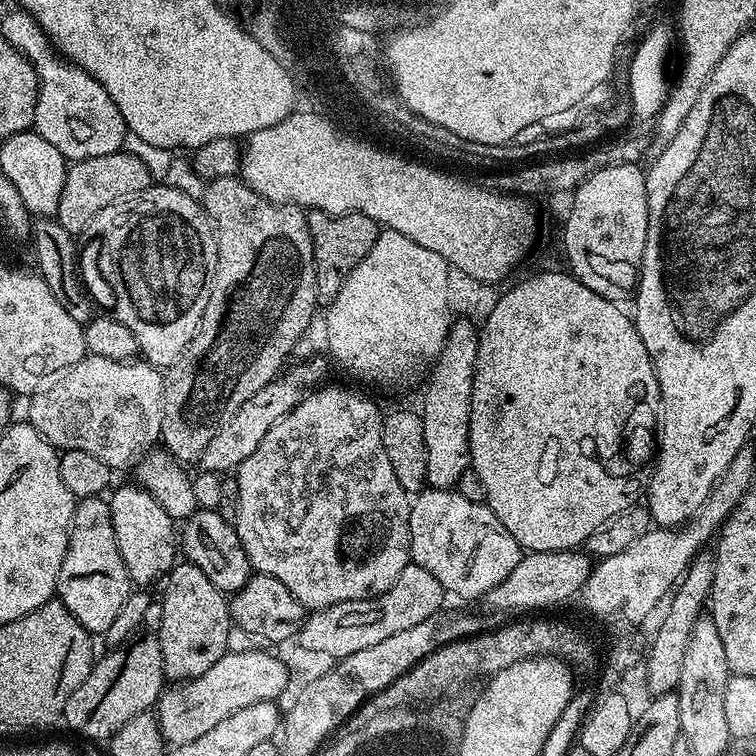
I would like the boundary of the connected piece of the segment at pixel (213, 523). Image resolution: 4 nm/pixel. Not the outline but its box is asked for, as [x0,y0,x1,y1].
[178,508,254,594]

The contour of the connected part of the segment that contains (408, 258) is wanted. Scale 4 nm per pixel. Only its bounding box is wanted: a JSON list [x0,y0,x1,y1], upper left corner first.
[324,228,450,384]

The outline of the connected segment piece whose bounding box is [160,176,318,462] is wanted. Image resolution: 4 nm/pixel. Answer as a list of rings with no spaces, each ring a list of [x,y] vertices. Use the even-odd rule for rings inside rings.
[[[236,176],[209,180],[206,187],[208,189],[205,190],[204,196],[202,195],[202,203],[204,213],[211,220],[216,234],[216,253],[218,254],[214,286],[210,290],[210,302],[206,302],[206,310],[202,314],[200,325],[194,334],[194,338],[188,343],[184,353],[166,369],[164,377],[164,405],[162,406],[160,440],[162,441],[163,450],[179,462],[187,462],[186,460],[199,461],[202,450],[206,450],[206,442],[210,442],[210,438],[214,438],[214,434],[218,434],[218,430],[222,430],[222,426],[226,426],[226,422],[230,422],[230,418],[234,418],[234,414],[238,414],[238,406],[242,406],[242,402],[254,398],[254,394],[258,394],[258,390],[262,390],[262,386],[266,386],[270,381],[281,375],[282,369],[289,363],[288,355],[295,350],[296,343],[303,338],[304,331],[312,324],[312,315],[318,311],[314,246],[310,238],[307,215],[297,208],[295,204],[270,203],[269,200],[259,196],[248,184],[244,183],[243,179]]]

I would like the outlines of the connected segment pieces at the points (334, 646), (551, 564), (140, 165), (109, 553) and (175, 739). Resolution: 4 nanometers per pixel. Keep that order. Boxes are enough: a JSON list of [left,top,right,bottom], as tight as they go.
[[298,562,446,660],[486,551,594,610],[54,150,154,234],[56,496,134,634],[154,651,288,746]]

